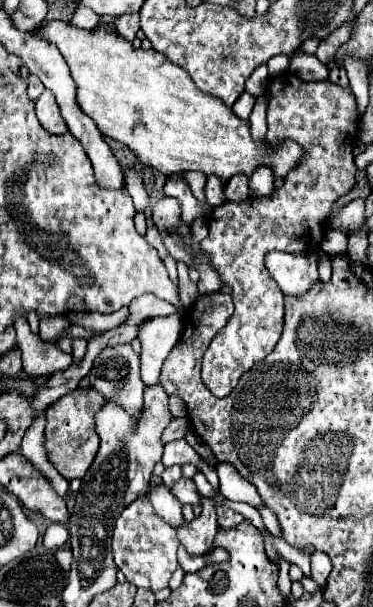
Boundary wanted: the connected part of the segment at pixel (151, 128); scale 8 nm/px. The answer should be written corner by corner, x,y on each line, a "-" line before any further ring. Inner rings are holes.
50,20
32,34
38,38
46,38
50,40
50,44
58,46
62,56
66,56
66,64
76,82
78,108
82,108
82,112
86,112
86,116
90,116
96,122
98,130
106,138
126,144
130,152
136,156
140,166
152,168
162,174
200,170
206,176
214,174
220,176
222,180
230,180
230,176
240,172
250,176
256,166
266,164
274,170
274,176
282,178
302,158
302,150
292,140
280,142
278,148
274,150
270,150
264,142
264,150
258,150
258,144
250,136
250,122
236,118
234,112
226,108
220,98
200,92
196,84
190,80
190,76
182,68
168,62
160,52
142,48
134,50
132,42
118,36
118,32
106,22
94,30
82,30
72,26
70,22

